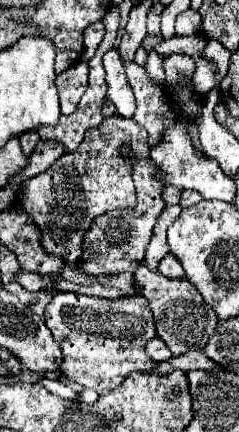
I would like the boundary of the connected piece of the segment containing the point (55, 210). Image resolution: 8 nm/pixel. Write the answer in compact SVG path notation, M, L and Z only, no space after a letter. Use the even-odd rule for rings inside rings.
M115 114L113 118L105 118L101 122L101 126L87 130L83 142L73 152L63 154L51 168L47 168L45 172L19 184L19 188L17 188L19 204L27 212L27 216L35 222L35 226L39 228L41 246L47 254L63 258L65 266L75 264L81 256L83 236L97 216L101 216L109 210L115 210L115 208L133 208L137 204L137 194L135 194L135 186L133 186L133 178L131 178L131 174L133 174L131 158L149 158L147 134L135 120L127 120L119 114ZM123 144L129 146L127 158L123 158L123 154L121 154Z

